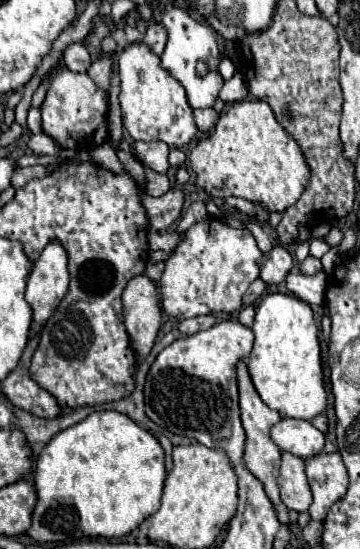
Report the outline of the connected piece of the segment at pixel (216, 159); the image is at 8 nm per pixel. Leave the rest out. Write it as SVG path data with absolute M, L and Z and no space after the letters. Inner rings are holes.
M262 100L234 102L228 112L220 114L216 128L192 148L190 168L196 174L196 188L208 196L246 198L270 212L284 212L296 204L310 178L298 144L284 132Z

